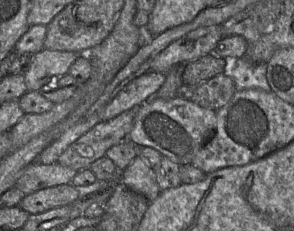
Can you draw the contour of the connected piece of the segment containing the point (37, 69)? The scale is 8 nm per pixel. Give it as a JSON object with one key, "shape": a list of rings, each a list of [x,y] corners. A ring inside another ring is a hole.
{"shape":[[[43,49],[31,57],[31,62],[24,74],[29,91],[39,91],[53,78],[65,75],[75,62],[78,53]]]}

